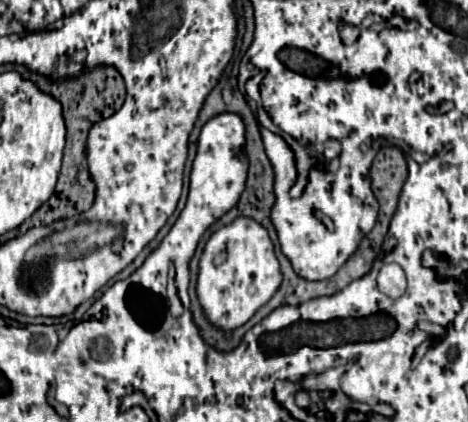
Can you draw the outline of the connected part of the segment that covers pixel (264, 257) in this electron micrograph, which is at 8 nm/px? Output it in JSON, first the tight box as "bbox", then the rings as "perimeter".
{"bbox":[196,217,282,333],"perimeter":[[[238,217],[230,225],[214,231],[206,241],[198,265],[196,293],[206,319],[216,329],[230,333],[242,327],[266,301],[270,301],[280,283],[282,273],[274,255],[274,245],[258,221]]]}

